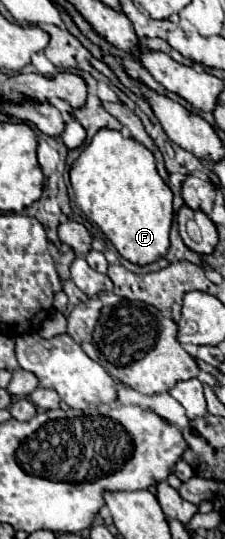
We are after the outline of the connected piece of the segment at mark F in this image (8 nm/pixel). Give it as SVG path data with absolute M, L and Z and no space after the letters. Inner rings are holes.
M99 129L71 165L69 177L77 207L87 215L89 221L99 225L105 237L125 259L129 259L131 263L151 263L153 259L157 259L157 255L165 255L165 247L169 247L169 227L173 223L173 193L159 177L155 169L155 157L145 145L135 139L121 137L119 131Z

